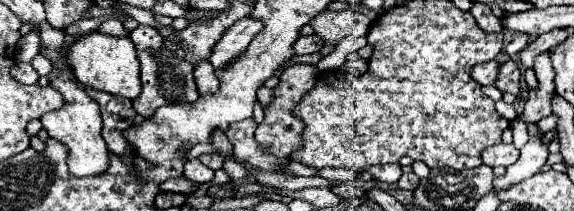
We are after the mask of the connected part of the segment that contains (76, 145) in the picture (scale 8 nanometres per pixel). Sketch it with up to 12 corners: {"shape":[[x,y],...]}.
{"shape":[[66,70],[50,72],[62,110],[40,118],[76,178],[108,170],[100,106]]}

